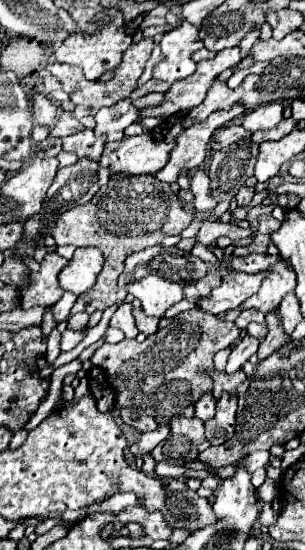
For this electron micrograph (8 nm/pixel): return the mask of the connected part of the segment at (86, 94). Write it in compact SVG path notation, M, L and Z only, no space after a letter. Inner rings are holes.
M141 39L139 43L133 43L125 53L123 53L123 61L121 65L115 69L115 77L107 83L97 83L97 81L87 81L83 77L83 73L77 69L77 67L71 67L71 65L61 65L61 63L49 63L47 69L61 81L61 87L63 91L69 93L71 101L75 103L75 111L73 115L77 119L85 117L85 115L95 115L101 107L111 107L115 105L117 101L125 99L133 89L137 89L137 79L139 75L143 73L143 67L151 55L151 49L153 49L153 39Z

